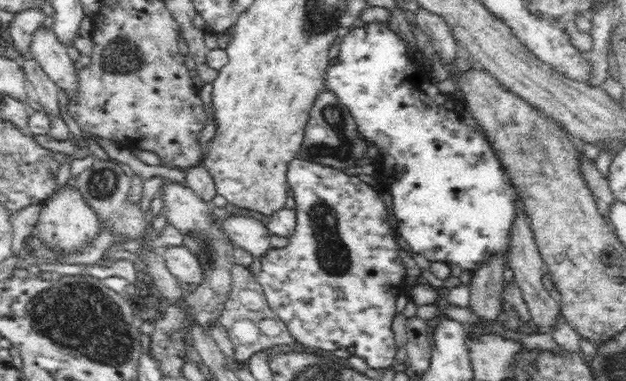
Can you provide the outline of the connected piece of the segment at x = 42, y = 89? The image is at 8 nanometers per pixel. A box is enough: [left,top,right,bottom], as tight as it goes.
[17,57,60,115]

